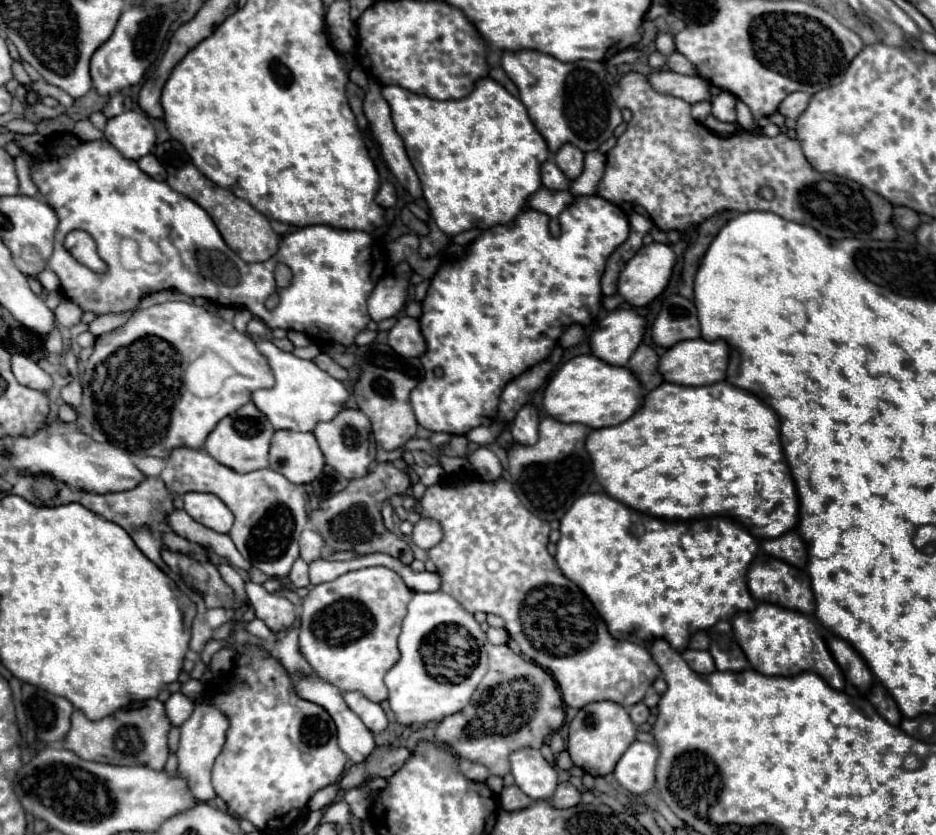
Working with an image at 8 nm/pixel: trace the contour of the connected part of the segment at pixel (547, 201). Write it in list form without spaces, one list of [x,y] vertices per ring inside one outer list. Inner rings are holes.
[[[539,188],[531,198],[529,198],[529,206],[533,210],[539,210],[539,212],[545,212],[549,214],[550,218],[550,230],[553,236],[559,236],[560,226],[558,223],[558,215],[561,214],[561,210],[565,210],[565,206],[569,206],[571,202],[575,200],[575,196],[565,190],[565,192],[559,192],[559,190],[549,190],[549,188]]]

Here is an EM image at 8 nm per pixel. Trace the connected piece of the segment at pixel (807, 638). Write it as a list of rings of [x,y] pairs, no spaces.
[[[759,604],[753,612],[737,614],[733,620],[733,632],[741,644],[749,664],[765,676],[793,676],[797,672],[815,672],[829,682],[835,690],[843,690],[843,674],[833,660],[825,640],[817,632],[817,624],[805,614],[785,610],[773,604]]]

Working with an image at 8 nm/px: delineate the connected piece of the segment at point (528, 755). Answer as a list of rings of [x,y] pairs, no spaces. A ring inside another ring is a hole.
[[[523,748],[511,754],[511,774],[515,784],[533,800],[549,800],[553,798],[559,776],[557,770],[541,756],[539,750]]]

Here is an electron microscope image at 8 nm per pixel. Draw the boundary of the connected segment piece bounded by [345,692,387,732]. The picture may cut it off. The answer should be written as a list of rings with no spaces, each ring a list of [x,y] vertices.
[[[345,692],[345,702],[371,732],[383,732],[387,728],[387,716],[383,708],[375,702],[369,702],[369,698],[365,698],[363,694]]]

